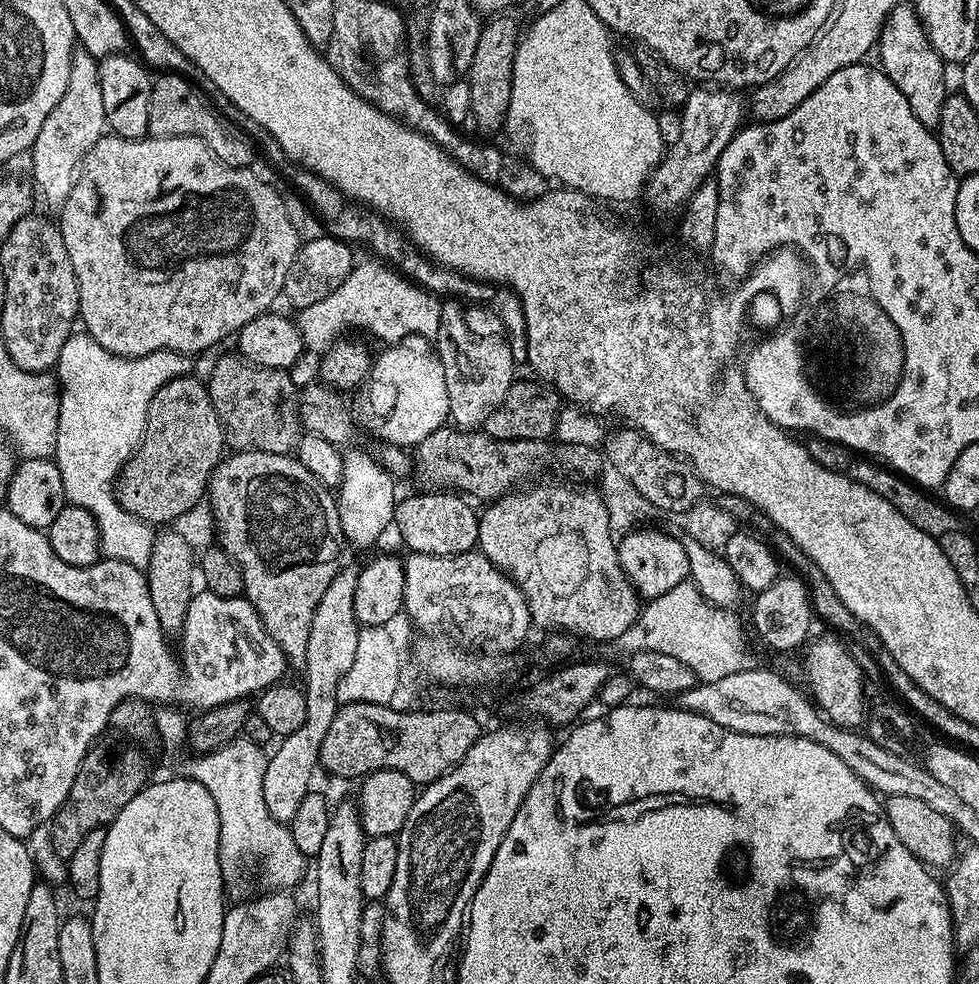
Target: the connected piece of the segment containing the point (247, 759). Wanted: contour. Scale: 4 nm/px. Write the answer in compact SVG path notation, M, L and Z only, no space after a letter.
M237 738L228 744L222 745L221 748L214 749L212 752L206 752L197 755L194 759L188 760L184 764L183 775L190 780L197 780L206 790L210 790L210 798L218 806L218 822L220 823L220 865L224 875L225 885L232 886L240 880L243 874L243 864L251 856L257 856L264 863L264 873L261 874L260 880L268 890L292 890L295 884L300 880L300 863L302 857L298 848L291 840L289 825L274 819L270 810L266 810L266 802L262 798L262 778L266 774L266 766L269 757L264 756L265 749L261 745L255 744L254 741L247 738Z

